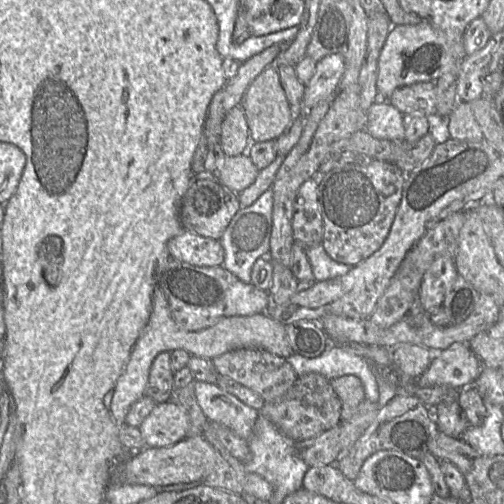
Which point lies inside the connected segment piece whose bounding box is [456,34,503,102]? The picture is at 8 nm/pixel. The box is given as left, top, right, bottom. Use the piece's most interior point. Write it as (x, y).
(470, 80)

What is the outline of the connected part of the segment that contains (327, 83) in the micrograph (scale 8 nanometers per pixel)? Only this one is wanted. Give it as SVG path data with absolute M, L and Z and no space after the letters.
M330 54L316 62L315 73L305 85L303 110L309 110L318 102L329 98L344 73L344 60L340 54Z

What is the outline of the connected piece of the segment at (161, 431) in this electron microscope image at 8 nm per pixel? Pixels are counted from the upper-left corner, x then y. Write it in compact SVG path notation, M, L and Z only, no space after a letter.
M173 398L158 403L139 426L147 447L169 447L188 436L189 417Z

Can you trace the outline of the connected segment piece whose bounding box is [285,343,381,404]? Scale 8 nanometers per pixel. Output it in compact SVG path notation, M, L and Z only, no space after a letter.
M331 343L320 356L315 358L293 353L285 359L298 377L316 373L331 381L344 375L357 376L363 384L365 399L371 403L381 404L377 376L371 363L364 357L349 351L346 345Z

